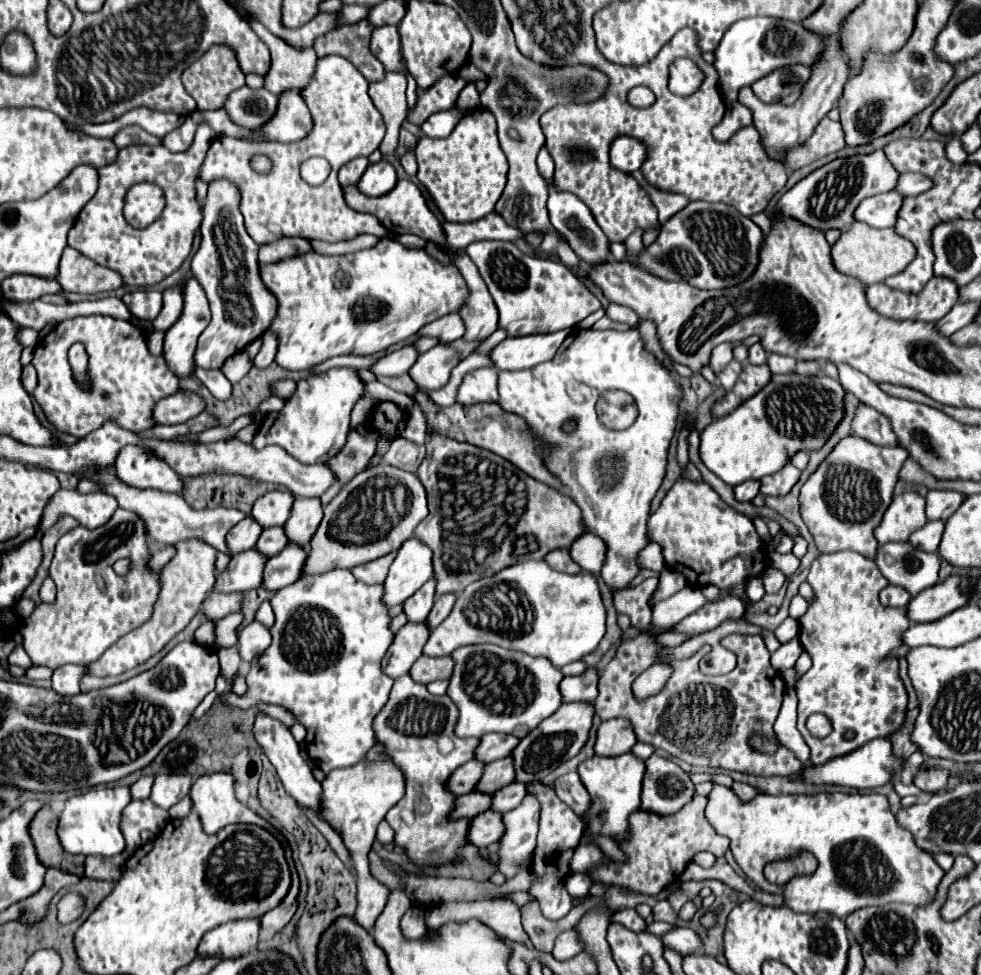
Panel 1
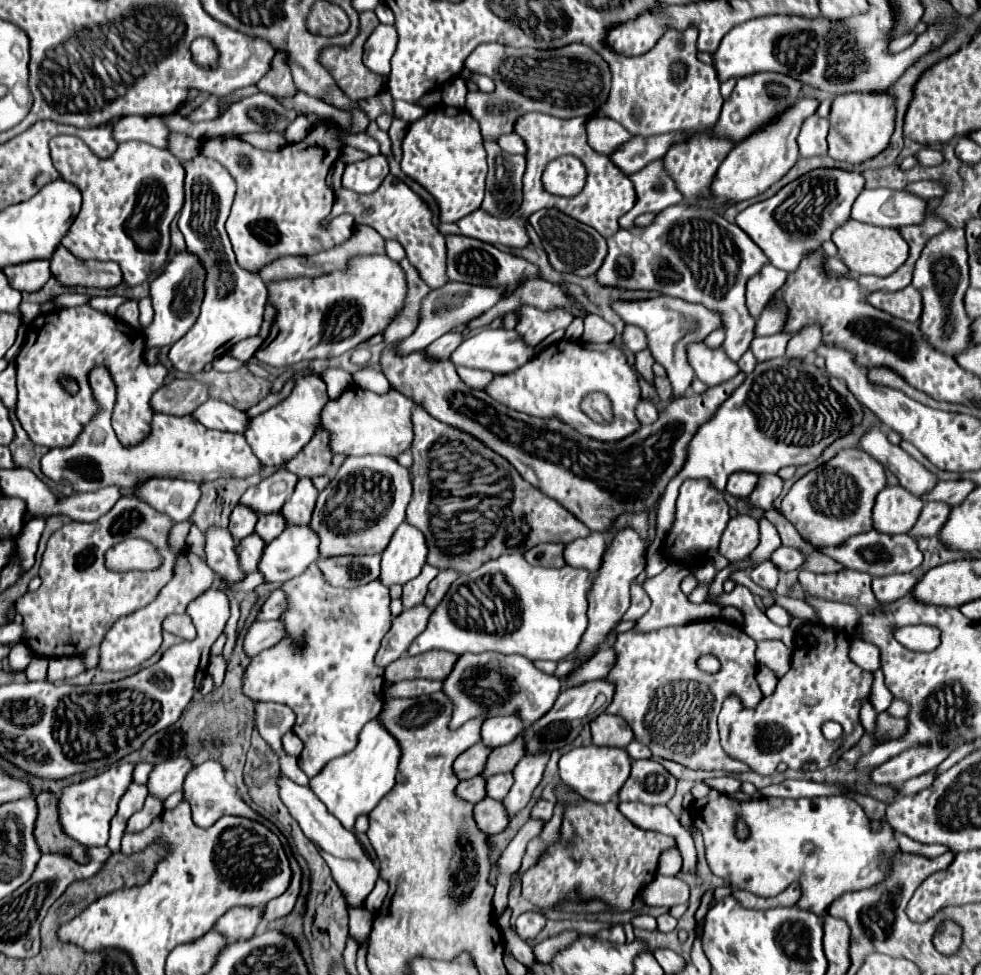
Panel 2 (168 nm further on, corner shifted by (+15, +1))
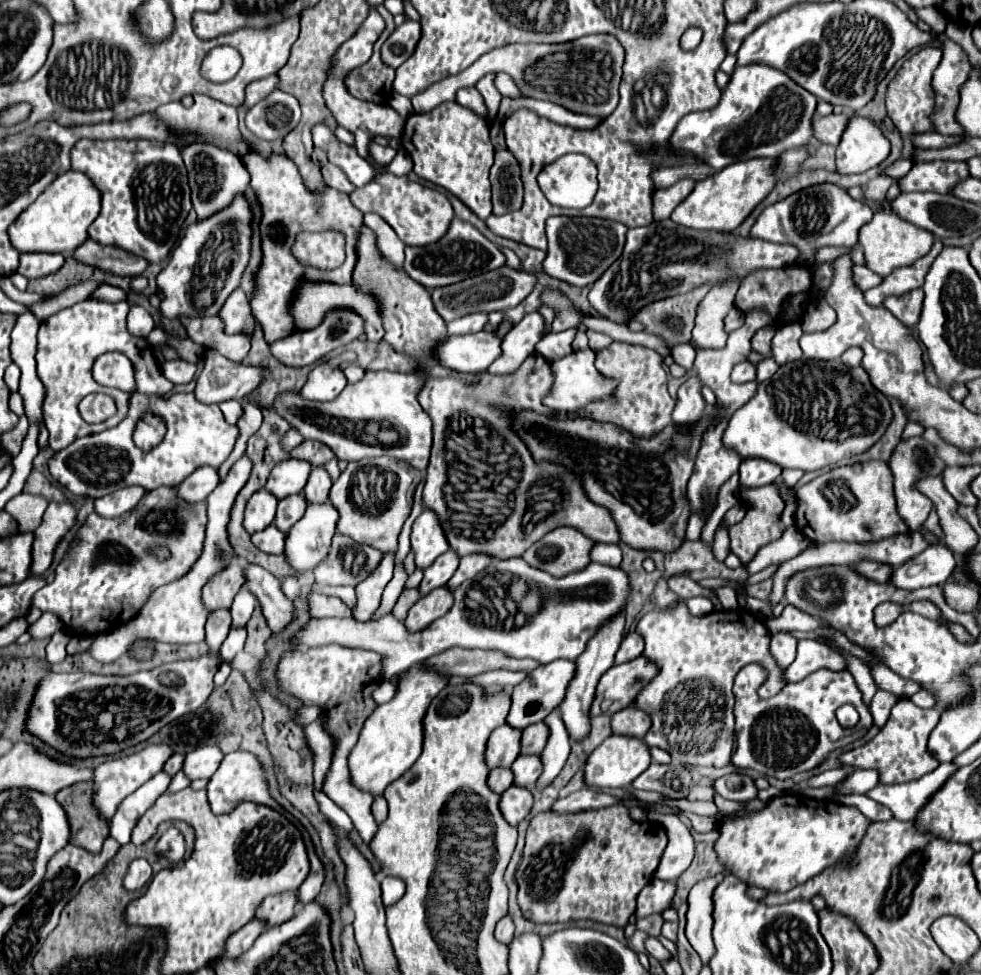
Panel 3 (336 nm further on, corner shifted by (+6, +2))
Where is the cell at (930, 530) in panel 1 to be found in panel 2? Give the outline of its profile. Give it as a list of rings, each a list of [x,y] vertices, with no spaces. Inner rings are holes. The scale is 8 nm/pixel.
[[[927,502],[925,508],[921,510],[921,516],[915,524],[915,528],[909,532],[913,538],[919,536],[935,536],[941,532],[941,526],[947,522],[949,518],[949,504],[943,502]]]

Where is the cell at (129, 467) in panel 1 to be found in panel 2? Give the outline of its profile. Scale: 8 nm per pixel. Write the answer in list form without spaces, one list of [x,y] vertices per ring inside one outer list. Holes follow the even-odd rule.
[[[153,478],[135,490],[121,490],[123,494],[137,494],[141,500],[149,502],[155,510],[169,514],[175,522],[187,520],[199,498],[201,484],[179,480],[179,478]]]

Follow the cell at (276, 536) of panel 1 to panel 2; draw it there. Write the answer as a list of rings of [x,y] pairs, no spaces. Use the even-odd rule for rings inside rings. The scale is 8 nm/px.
[[[275,512],[275,514],[261,514],[259,516],[259,522],[255,526],[255,532],[269,544],[273,538],[277,538],[287,526],[287,520],[283,518],[281,512]]]

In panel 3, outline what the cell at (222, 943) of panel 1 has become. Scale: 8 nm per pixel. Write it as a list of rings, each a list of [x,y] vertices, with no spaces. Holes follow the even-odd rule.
[[[296,891],[280,893],[280,895],[274,895],[274,897],[266,897],[260,903],[260,907],[256,909],[254,919],[260,919],[268,927],[274,927],[274,925],[278,925],[282,921],[288,921],[296,913],[296,903],[298,903]]]

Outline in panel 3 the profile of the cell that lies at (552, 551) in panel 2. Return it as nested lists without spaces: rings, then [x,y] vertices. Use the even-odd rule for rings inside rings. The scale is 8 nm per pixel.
[[[560,527],[536,541],[522,557],[532,567],[544,569],[554,577],[564,577],[590,563],[590,545],[594,543],[576,529]]]

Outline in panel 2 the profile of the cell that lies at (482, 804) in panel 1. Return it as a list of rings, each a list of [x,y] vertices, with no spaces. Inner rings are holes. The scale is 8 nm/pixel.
[[[475,776],[469,780],[461,780],[457,786],[457,794],[467,800],[467,802],[481,802],[481,798],[485,798],[485,778],[483,776]]]

